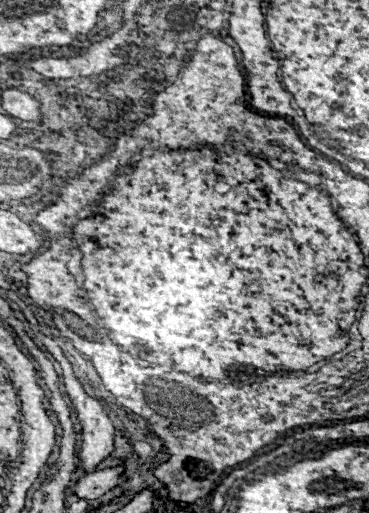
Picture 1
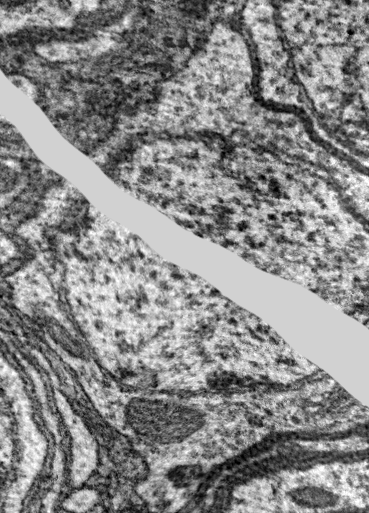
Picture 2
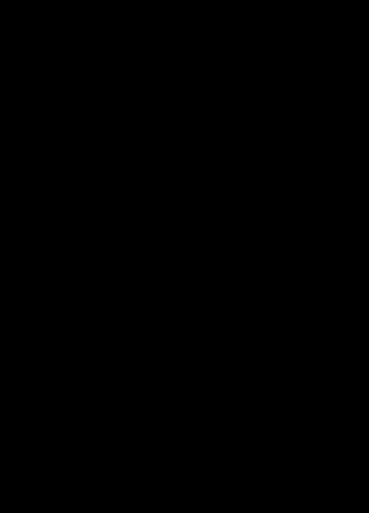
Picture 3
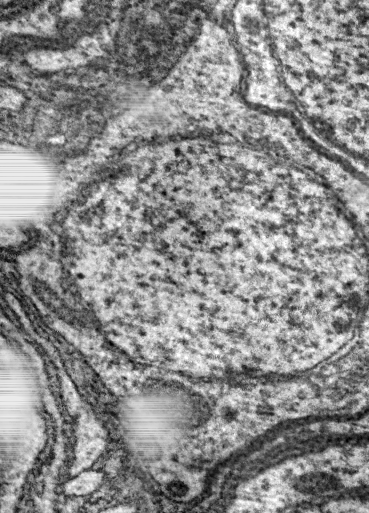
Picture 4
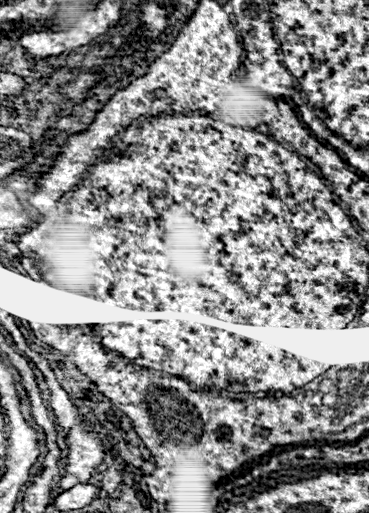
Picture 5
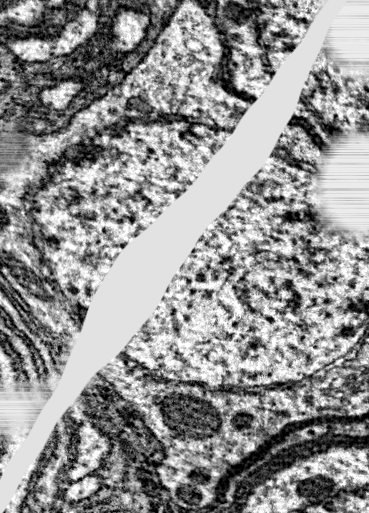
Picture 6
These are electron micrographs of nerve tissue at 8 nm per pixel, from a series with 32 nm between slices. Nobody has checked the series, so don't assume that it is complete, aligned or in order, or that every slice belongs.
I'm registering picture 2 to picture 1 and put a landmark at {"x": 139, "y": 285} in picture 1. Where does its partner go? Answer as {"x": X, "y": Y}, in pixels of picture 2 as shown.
{"x": 123, "y": 308}

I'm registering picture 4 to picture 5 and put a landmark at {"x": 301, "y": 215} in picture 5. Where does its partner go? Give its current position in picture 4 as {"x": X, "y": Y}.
{"x": 304, "y": 223}

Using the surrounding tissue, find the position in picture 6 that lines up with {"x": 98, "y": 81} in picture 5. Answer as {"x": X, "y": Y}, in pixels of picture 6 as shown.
{"x": 78, "y": 92}

